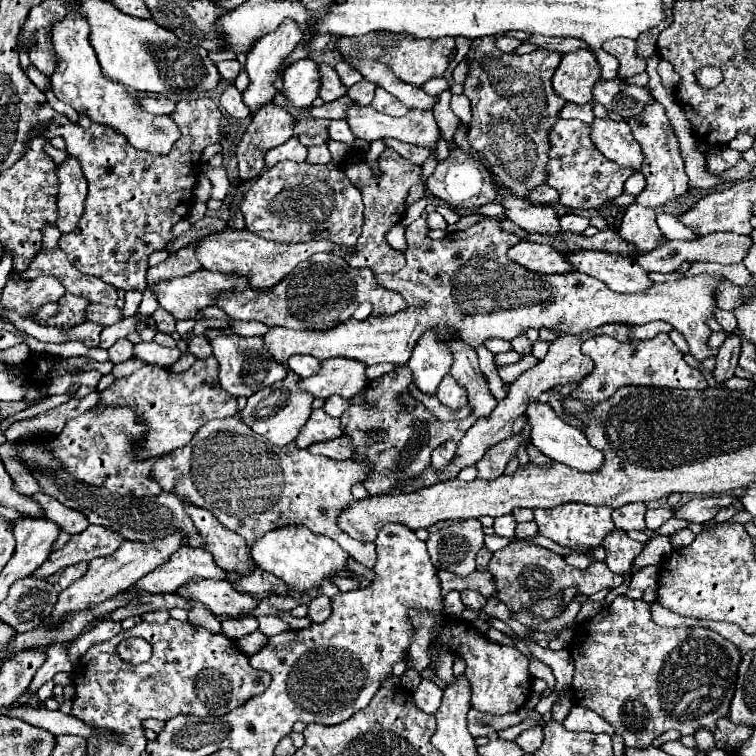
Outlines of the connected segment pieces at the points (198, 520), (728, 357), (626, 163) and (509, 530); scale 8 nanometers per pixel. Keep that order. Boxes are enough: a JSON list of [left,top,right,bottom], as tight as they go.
[[183,501,255,575],[713,333,741,383],[593,117,645,171],[493,515,517,537]]

